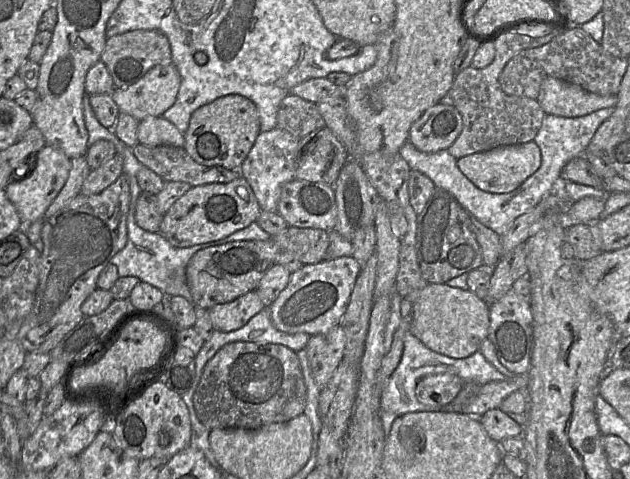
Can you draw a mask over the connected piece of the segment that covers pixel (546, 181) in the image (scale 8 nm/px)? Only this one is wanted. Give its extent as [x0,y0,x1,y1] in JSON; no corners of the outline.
[399,108,614,234]

